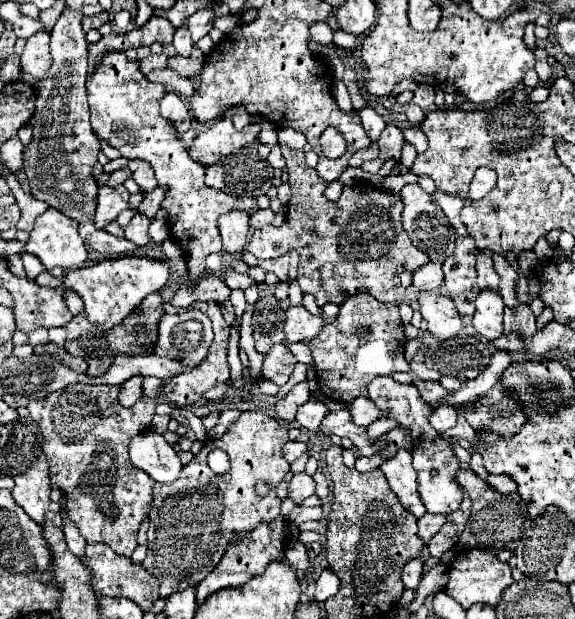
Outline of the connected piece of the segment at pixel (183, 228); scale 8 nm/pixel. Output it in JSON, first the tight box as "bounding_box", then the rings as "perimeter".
{"bounding_box":[87,53,257,281],"perimeter":[[[109,53],[93,77],[87,79],[87,95],[91,107],[91,129],[99,139],[105,139],[111,147],[119,149],[125,159],[145,159],[151,163],[161,187],[167,187],[163,207],[169,213],[171,237],[187,253],[189,279],[195,281],[207,275],[205,257],[221,251],[221,235],[217,229],[217,217],[235,209],[253,215],[257,203],[253,197],[233,197],[223,191],[207,189],[203,185],[205,167],[191,159],[185,145],[177,139],[173,125],[161,117],[159,101],[165,95],[165,87],[147,81],[139,71],[139,61],[131,61],[125,53]]]}

